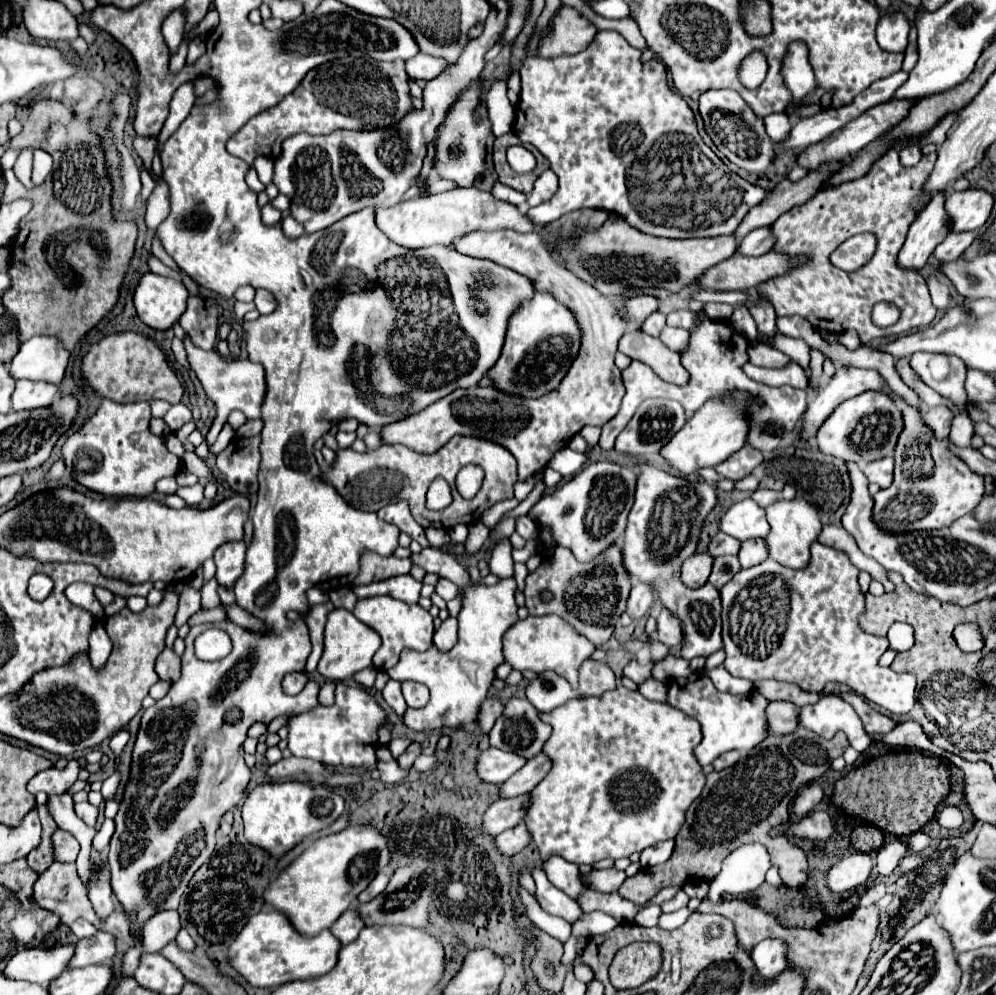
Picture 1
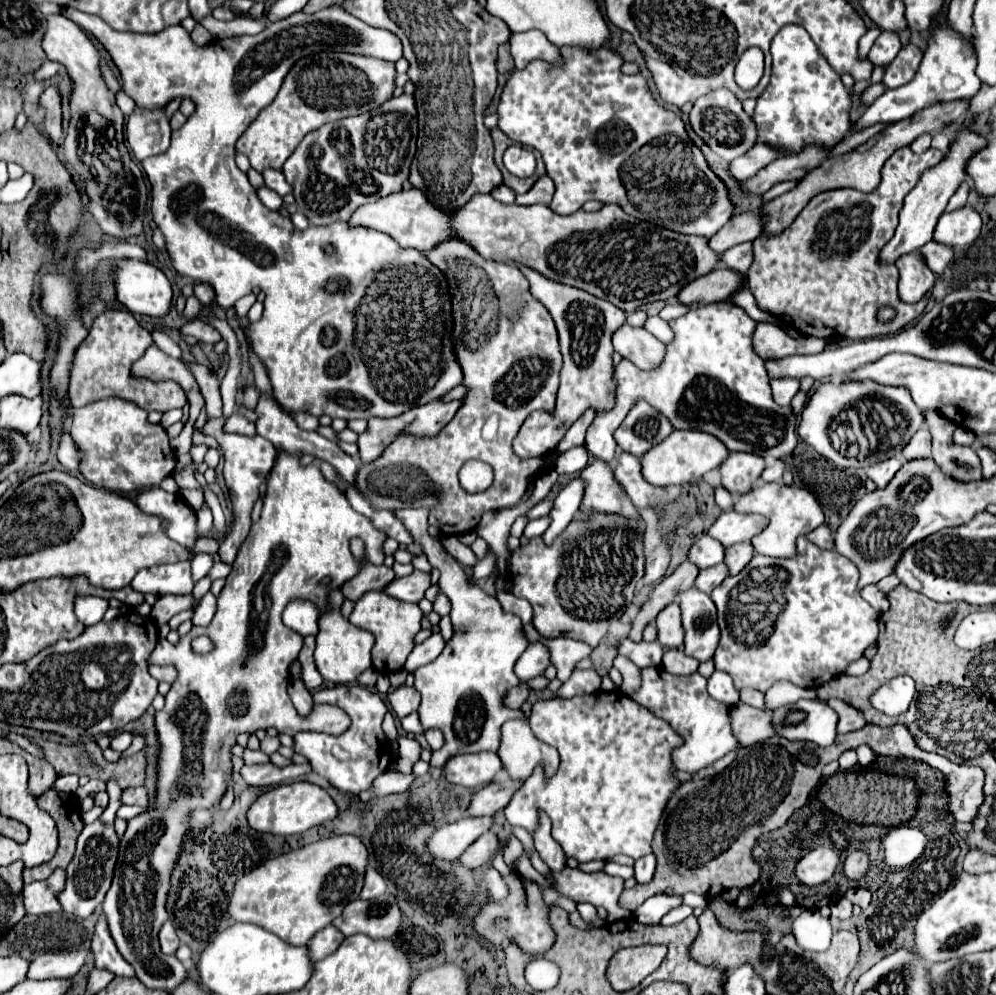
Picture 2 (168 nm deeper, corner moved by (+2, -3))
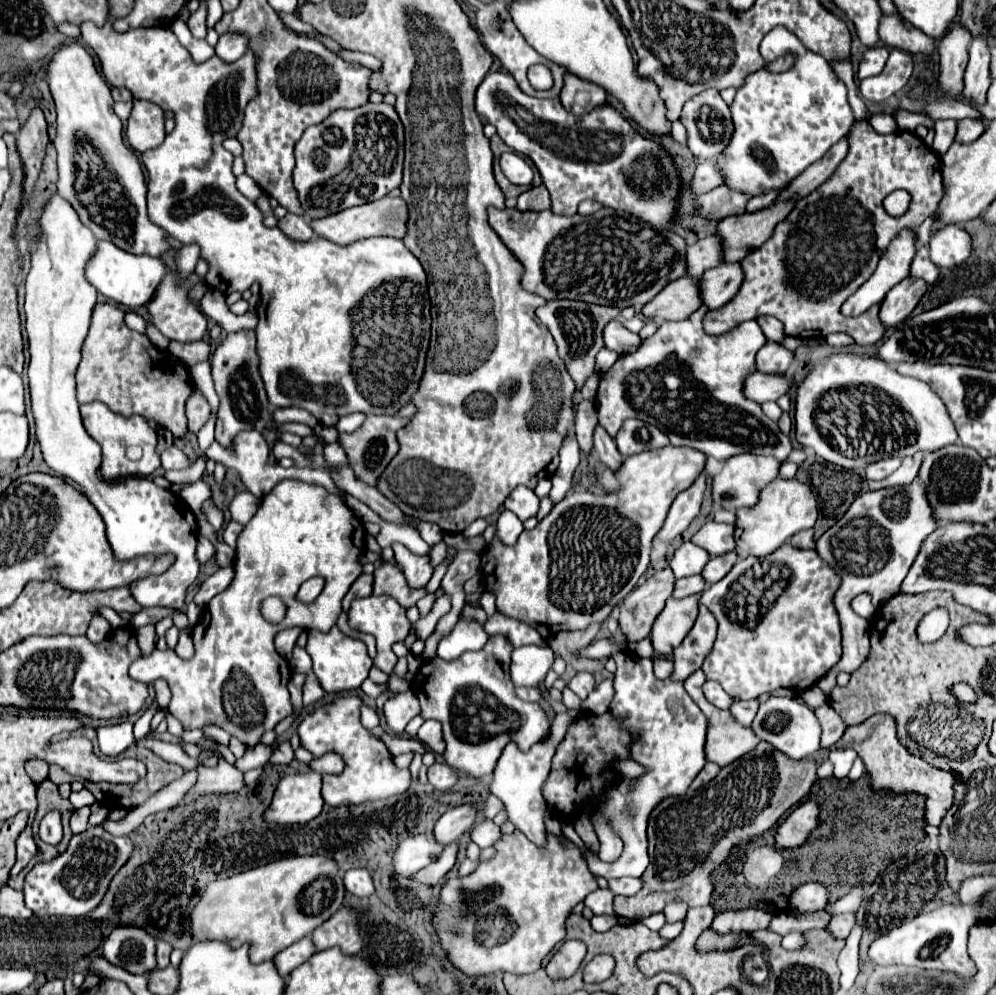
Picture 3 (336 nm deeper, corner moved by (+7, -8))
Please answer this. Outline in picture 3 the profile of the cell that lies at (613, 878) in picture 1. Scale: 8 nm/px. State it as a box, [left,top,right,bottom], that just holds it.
[433,830,597,978]

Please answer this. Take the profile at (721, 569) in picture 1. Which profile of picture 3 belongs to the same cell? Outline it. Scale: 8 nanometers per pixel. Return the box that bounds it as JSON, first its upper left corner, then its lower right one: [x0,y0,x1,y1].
[673,574,705,598]

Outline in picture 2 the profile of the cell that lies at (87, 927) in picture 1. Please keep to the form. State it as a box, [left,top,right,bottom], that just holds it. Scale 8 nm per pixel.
[58,779,122,919]

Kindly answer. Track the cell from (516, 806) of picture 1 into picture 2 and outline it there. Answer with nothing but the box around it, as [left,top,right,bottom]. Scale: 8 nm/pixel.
[428,817,494,859]

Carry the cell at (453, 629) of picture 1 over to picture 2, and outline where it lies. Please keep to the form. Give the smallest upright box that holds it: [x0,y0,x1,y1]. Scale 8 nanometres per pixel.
[404,633,446,673]

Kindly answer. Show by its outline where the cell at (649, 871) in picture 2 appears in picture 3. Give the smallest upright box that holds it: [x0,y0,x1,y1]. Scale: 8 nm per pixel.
[607,878,641,896]

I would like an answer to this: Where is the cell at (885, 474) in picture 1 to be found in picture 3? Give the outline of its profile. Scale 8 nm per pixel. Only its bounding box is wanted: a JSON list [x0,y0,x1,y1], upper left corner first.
[867,458,901,480]

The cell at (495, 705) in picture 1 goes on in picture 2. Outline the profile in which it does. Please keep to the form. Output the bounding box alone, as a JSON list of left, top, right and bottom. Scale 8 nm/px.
[502,685,528,709]

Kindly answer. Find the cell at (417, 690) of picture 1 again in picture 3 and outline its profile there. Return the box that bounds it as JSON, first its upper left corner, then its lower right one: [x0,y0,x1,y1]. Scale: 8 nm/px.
[383,690,419,734]

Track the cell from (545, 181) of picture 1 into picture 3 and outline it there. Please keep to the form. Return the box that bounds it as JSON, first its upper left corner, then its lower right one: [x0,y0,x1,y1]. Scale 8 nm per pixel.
[517,184,551,210]

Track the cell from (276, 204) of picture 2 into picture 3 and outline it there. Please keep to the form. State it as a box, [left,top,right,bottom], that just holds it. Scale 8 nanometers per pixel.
[237,174,263,200]

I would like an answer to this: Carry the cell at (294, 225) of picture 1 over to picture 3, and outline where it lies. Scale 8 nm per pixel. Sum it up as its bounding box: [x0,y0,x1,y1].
[277,214,313,242]

